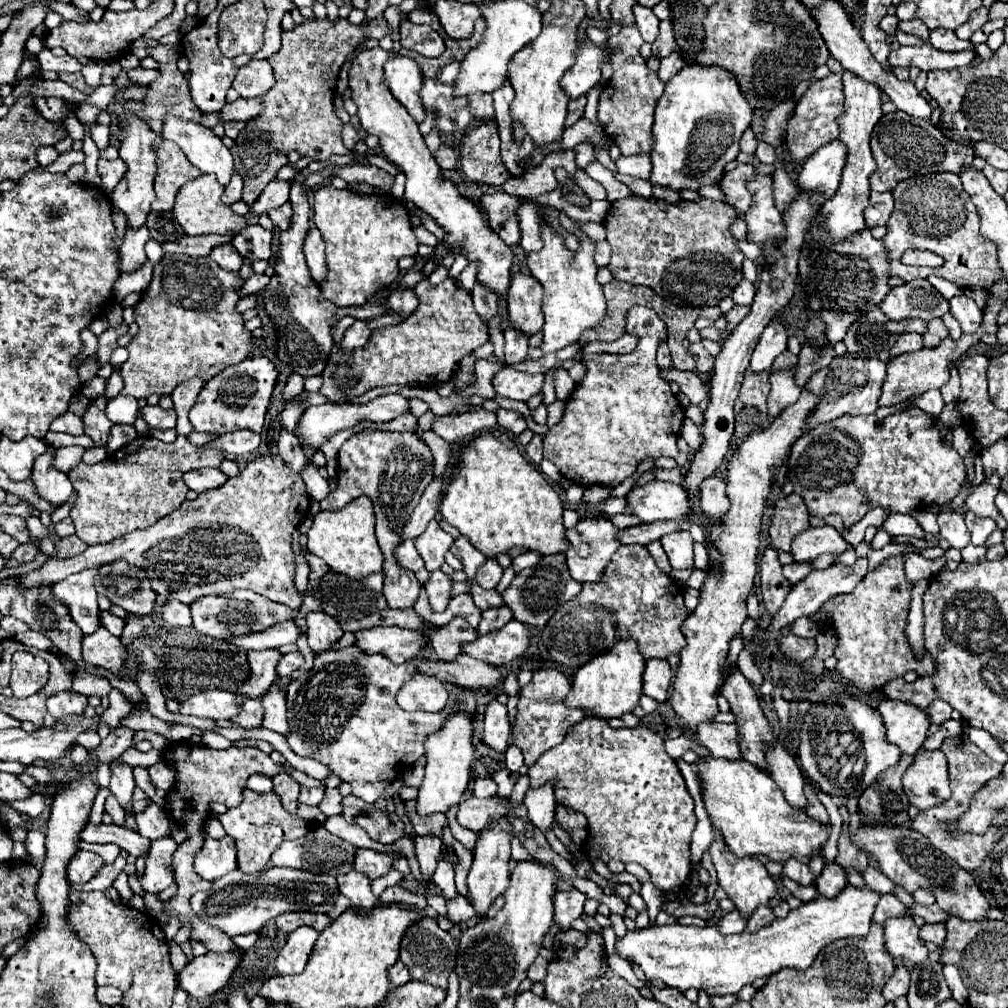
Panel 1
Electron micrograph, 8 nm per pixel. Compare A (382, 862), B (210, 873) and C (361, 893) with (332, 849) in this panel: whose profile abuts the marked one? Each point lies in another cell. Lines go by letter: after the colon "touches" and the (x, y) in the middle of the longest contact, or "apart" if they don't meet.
A: touches (353, 858)
B: apart
C: touches (344, 873)

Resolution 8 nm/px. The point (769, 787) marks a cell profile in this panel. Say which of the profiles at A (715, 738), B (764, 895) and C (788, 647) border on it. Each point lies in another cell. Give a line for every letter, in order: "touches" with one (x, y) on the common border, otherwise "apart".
A: touches (725, 758)
B: touches (727, 846)
C: apart

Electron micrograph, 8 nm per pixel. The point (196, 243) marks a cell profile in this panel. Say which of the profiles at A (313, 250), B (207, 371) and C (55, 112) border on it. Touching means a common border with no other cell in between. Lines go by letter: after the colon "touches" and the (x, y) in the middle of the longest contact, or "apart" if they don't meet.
A: apart
B: touches (186, 255)
C: apart

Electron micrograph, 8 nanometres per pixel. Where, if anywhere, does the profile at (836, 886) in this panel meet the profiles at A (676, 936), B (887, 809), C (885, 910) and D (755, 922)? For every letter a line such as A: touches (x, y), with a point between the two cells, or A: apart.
A: touches (835, 896)
B: apart
C: apart
D: apart

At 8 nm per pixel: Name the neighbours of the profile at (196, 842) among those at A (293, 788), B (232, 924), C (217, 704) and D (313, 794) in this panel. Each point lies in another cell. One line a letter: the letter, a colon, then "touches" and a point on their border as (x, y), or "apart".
A: touches (290, 776)
B: touches (203, 920)
C: apart
D: touches (312, 787)

